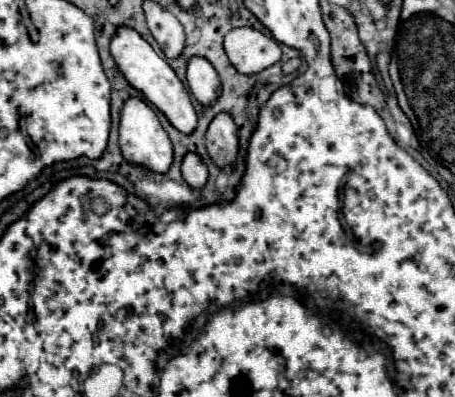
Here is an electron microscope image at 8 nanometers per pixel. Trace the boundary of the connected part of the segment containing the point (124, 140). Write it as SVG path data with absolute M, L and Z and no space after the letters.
M130 98L124 104L124 110L120 114L120 148L122 148L122 156L130 164L144 166L156 174L166 174L172 166L172 160L174 160L172 144L170 144L168 134L164 132L162 124L160 124L160 120L156 118L154 110L138 98Z

